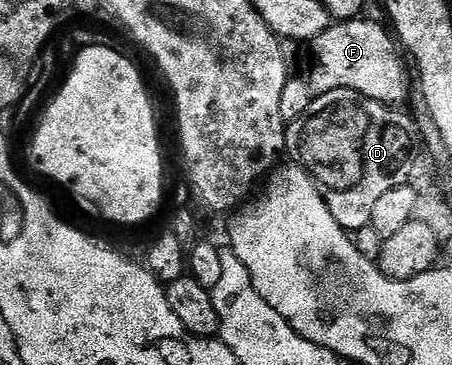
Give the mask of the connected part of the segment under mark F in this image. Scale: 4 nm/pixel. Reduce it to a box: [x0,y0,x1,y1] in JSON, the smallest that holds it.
[306,17,410,108]

